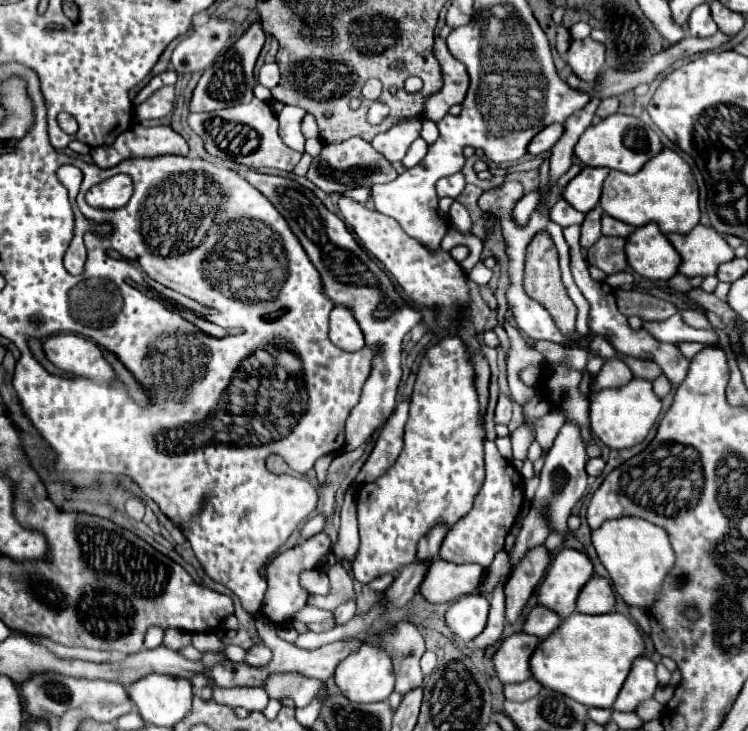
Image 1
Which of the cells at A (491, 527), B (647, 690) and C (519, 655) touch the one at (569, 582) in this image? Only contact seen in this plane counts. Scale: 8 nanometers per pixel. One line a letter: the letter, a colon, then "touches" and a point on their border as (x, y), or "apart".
A: apart
B: apart
C: apart

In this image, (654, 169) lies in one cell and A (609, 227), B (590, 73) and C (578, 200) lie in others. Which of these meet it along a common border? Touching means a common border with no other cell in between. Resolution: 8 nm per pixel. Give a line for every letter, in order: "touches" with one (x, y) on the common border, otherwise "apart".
A: touches (620, 220)
B: apart
C: touches (602, 186)

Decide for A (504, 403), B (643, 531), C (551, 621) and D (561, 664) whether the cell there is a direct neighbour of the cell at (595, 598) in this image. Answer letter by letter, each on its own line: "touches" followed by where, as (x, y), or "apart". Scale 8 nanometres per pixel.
A: apart
B: touches (612, 586)
C: apart
D: touches (594, 614)

